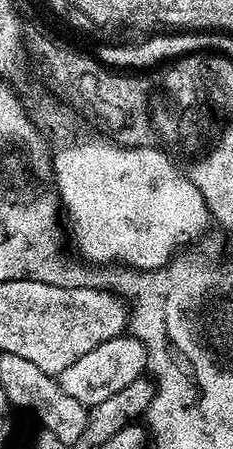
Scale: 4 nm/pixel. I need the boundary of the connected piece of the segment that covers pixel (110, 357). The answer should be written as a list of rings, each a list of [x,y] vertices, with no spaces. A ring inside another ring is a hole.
[[[124,334],[117,338],[109,338],[109,342],[101,342],[101,346],[93,346],[89,354],[77,358],[73,366],[65,366],[57,377],[59,388],[69,398],[77,398],[77,402],[94,406],[105,402],[117,390],[125,390],[129,382],[140,379],[147,372],[147,351],[138,338]]]

